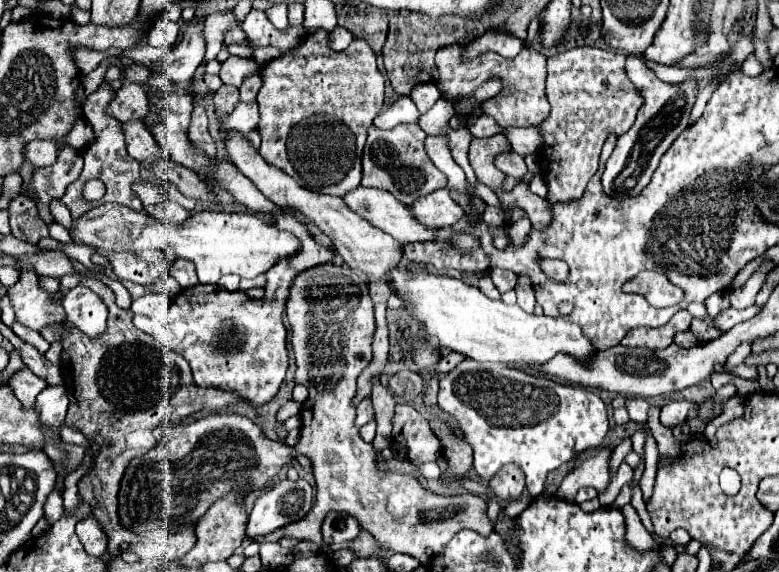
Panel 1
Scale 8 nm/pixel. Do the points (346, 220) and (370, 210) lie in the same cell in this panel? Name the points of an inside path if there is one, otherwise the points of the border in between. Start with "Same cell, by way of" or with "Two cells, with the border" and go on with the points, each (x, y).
Two cells, with the border (342, 197), (343, 202), (352, 211), (365, 218), (375, 228), (390, 234), (402, 245)

